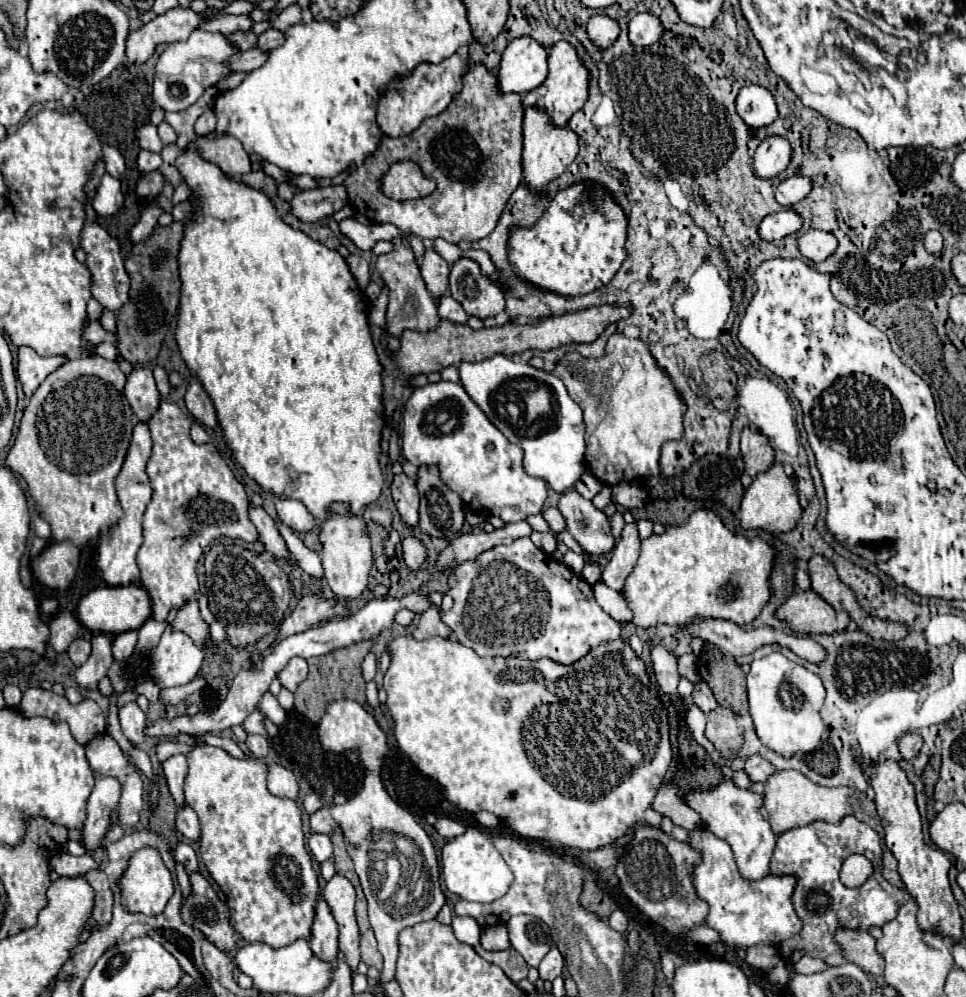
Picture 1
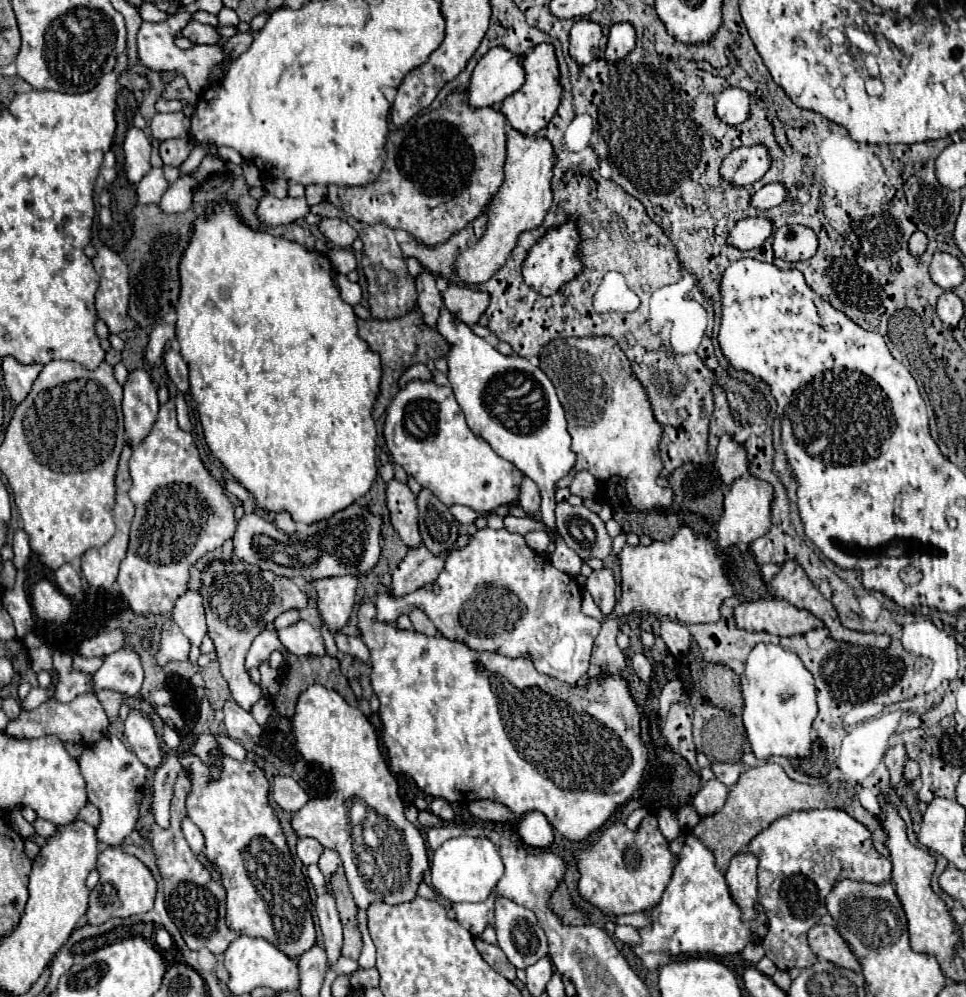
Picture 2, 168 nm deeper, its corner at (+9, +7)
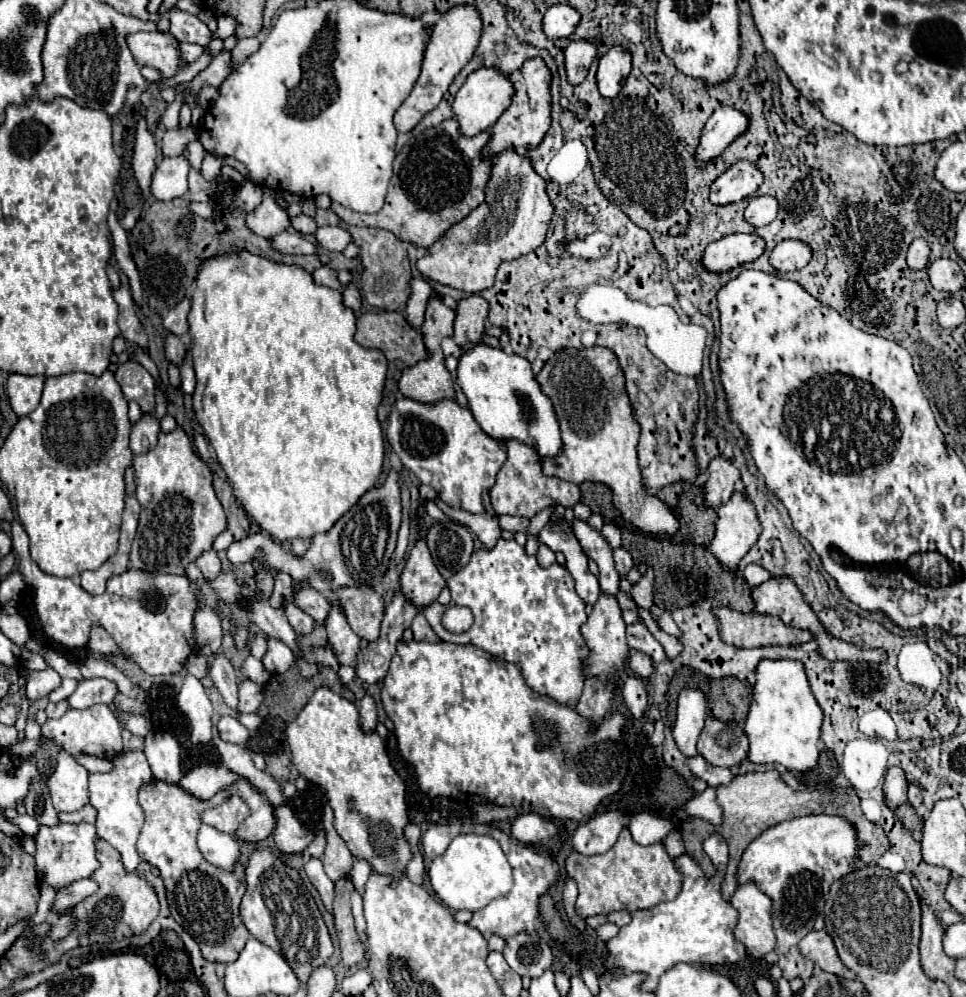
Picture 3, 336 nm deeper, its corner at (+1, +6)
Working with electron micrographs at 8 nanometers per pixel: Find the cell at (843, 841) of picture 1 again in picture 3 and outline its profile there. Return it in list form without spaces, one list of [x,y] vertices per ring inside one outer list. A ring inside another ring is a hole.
[[[805,815],[783,821],[763,831],[745,849],[737,869],[737,883],[745,885],[753,881],[773,901],[771,919],[777,937],[777,965],[787,981],[795,977],[807,981],[813,975],[815,965],[799,953],[797,943],[813,929],[817,915],[823,911],[825,895],[829,893],[831,883],[847,875],[855,863],[857,831],[851,823],[833,815]]]

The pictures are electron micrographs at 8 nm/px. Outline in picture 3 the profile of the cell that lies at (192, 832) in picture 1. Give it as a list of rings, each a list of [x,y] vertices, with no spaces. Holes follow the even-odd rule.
[[[203,825],[199,829],[197,841],[199,841],[199,849],[201,849],[203,857],[209,863],[213,863],[215,867],[221,867],[225,871],[235,869],[235,863],[241,857],[241,847],[231,835],[225,835],[223,831],[217,831],[211,825]]]

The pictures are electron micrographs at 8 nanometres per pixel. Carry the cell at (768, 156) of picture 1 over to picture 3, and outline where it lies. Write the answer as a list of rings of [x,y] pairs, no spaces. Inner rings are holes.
[[[739,161],[737,165],[729,167],[721,177],[717,177],[711,183],[709,201],[713,205],[739,203],[751,197],[759,189],[761,181],[763,181],[763,175],[753,163]]]

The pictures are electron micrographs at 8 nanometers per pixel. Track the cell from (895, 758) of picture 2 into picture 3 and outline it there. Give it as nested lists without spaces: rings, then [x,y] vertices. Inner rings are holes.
[[[889,767],[883,783],[883,793],[885,793],[885,803],[891,811],[895,811],[899,805],[907,801],[907,779],[901,767]]]

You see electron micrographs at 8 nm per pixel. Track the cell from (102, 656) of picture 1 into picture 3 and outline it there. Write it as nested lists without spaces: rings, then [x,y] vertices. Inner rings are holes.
[[[61,701],[61,703],[49,703],[47,707],[45,707],[45,713],[47,713],[47,717],[49,719],[59,719],[65,711],[67,711],[67,701]]]

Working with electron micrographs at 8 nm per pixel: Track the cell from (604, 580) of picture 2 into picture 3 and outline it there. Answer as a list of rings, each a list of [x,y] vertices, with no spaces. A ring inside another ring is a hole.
[[[601,593],[599,601],[593,607],[593,613],[589,615],[587,623],[581,627],[581,635],[585,639],[585,645],[589,647],[589,655],[585,659],[585,667],[583,667],[583,677],[599,677],[603,681],[611,681],[611,679],[619,679],[625,671],[625,661],[627,661],[627,639],[625,639],[625,621],[621,617],[621,607],[617,603],[615,597]]]

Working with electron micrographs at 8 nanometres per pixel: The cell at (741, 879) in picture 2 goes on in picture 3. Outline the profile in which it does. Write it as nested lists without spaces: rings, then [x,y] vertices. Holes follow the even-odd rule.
[[[753,883],[739,885],[731,905],[739,911],[739,921],[733,935],[745,945],[751,957],[763,959],[775,947],[775,933],[771,927],[771,899]]]

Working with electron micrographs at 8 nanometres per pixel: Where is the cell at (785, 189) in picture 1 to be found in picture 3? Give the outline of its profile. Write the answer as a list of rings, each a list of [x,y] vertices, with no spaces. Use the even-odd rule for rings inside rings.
[[[769,195],[753,197],[745,209],[745,221],[751,223],[753,227],[763,227],[777,217],[777,211],[779,211],[779,205],[773,197]]]

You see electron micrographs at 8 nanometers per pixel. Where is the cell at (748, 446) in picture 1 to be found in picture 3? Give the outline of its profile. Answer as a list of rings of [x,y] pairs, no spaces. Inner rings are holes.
[[[715,457],[709,467],[707,467],[707,481],[703,485],[705,489],[705,505],[707,507],[721,507],[721,503],[725,503],[735,487],[739,485],[739,469],[729,461],[729,459],[723,459],[723,457]]]

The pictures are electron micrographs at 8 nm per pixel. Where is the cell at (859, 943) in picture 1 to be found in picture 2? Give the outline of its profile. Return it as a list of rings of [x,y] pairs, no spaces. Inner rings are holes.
[[[815,924],[809,934],[809,946],[811,950],[817,954],[817,958],[821,960],[829,960],[837,966],[849,968],[859,972],[861,964],[857,962],[857,956],[853,954],[853,950],[849,950],[849,944],[845,942],[845,938],[841,938],[841,934],[837,934],[835,926],[823,926],[823,924]]]

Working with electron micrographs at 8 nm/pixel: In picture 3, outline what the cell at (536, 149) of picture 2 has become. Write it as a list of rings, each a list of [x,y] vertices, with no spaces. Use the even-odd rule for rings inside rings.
[[[505,149],[493,161],[493,171],[485,187],[485,201],[473,209],[461,223],[455,223],[435,243],[433,251],[419,257],[415,267],[425,279],[455,287],[467,293],[479,293],[493,285],[495,271],[503,261],[517,259],[537,249],[553,217],[553,205],[545,191],[545,181],[533,171],[527,157],[515,149]]]

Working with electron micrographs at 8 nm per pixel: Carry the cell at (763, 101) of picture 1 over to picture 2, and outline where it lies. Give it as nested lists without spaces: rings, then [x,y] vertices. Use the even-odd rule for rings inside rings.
[[[727,88],[719,94],[715,110],[717,110],[717,116],[723,122],[737,126],[737,124],[743,124],[749,118],[749,106],[751,106],[751,102],[749,102],[747,90]]]

